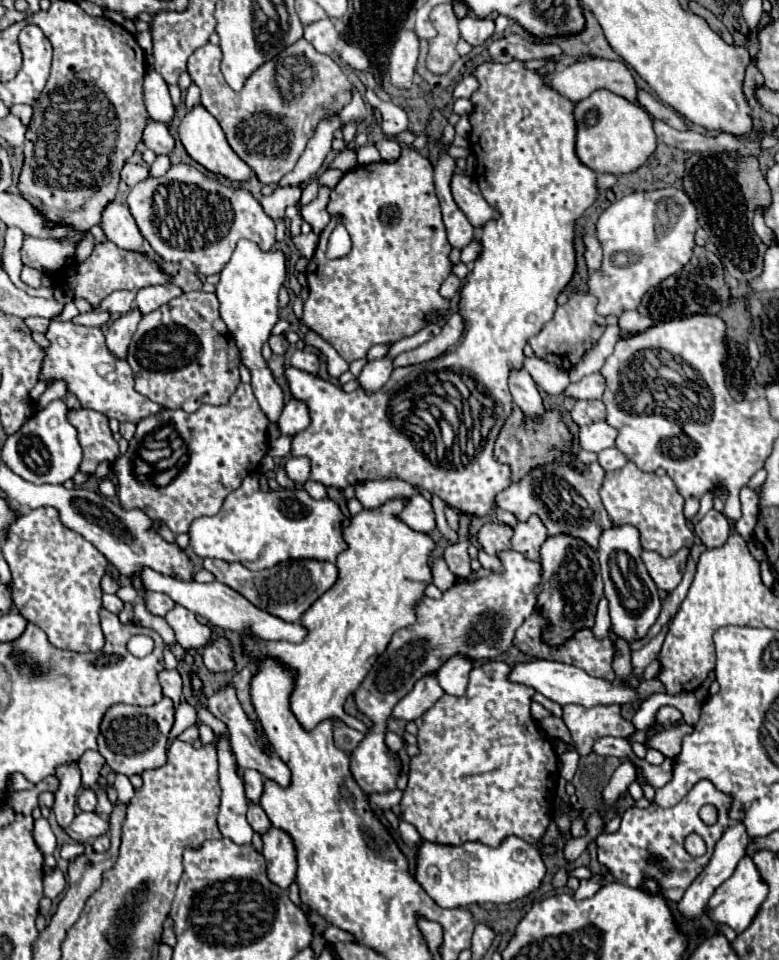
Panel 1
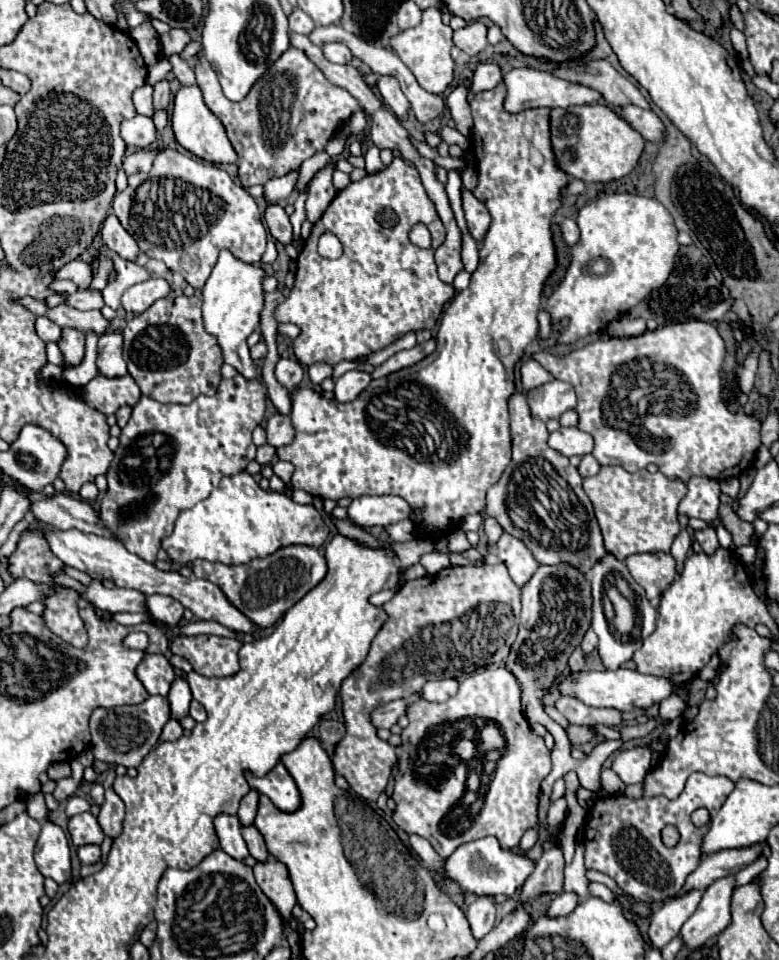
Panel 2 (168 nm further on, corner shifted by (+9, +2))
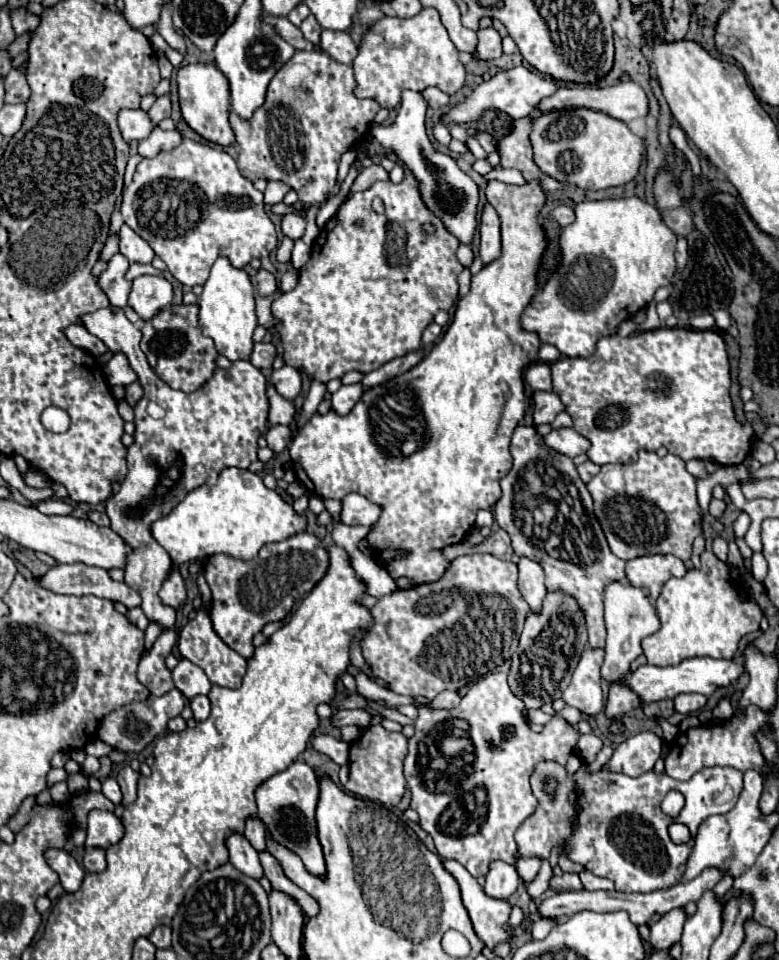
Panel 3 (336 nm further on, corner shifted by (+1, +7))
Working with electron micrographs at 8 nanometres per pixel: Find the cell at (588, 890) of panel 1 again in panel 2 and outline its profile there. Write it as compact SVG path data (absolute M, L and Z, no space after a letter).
M561 892L553 900L553 904L551 904L551 908L549 908L547 914L549 916L567 916L577 906L577 902L579 902L579 896L575 892Z

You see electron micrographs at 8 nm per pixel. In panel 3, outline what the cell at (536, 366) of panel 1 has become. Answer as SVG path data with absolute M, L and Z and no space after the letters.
M537 361L525 371L525 379L533 391L551 391L551 369L547 363Z

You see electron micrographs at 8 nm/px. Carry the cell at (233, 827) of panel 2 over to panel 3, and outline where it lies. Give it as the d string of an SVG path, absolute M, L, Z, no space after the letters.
M231 835L227 839L227 849L229 849L229 855L231 855L231 865L241 871L243 875L247 877L253 877L253 879L261 879L263 877L263 869L261 869L261 863L259 863L259 853L247 843L247 839L243 835Z

